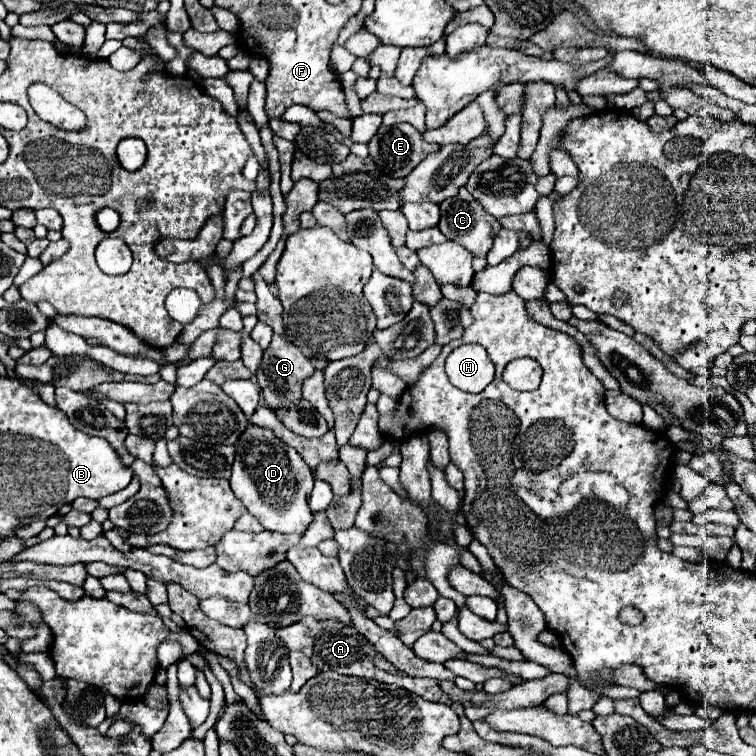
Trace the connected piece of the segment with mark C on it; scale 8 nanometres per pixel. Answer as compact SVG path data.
M459 188L455 198L441 204L439 230L447 240L461 244L473 256L485 256L493 246L493 236L501 230L501 224L479 206L467 188Z

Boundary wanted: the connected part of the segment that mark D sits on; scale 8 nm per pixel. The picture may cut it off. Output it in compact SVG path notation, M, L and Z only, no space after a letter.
M249 424L241 434L229 482L235 496L245 504L247 512L263 524L265 530L281 534L305 534L307 526L313 522L309 494L315 478L311 468L303 462L295 448L281 442L267 428Z

